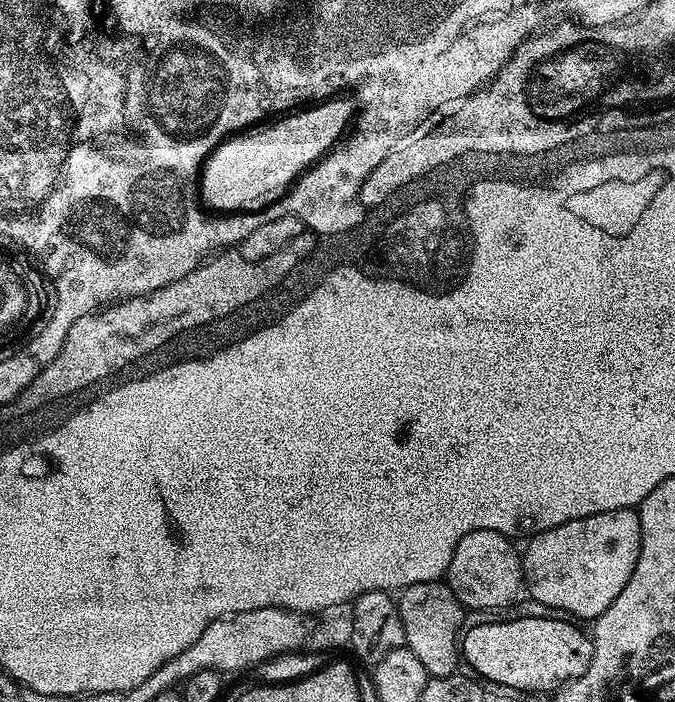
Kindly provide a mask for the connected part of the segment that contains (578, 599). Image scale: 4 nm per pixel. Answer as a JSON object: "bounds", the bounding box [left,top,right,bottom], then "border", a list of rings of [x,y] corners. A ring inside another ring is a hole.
{"bounds":[522,508,640,622],"border":[[[623,508],[578,518],[536,533],[527,544],[528,549],[522,552],[527,593],[550,606],[553,613],[592,622],[622,594],[630,574],[634,574],[640,553],[640,513]]]}

